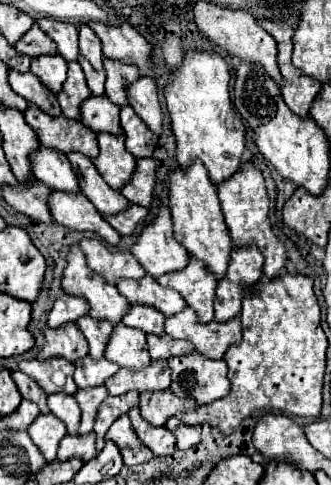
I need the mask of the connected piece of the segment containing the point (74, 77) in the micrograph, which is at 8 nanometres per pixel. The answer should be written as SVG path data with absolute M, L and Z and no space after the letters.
M70 61L68 63L68 77L60 89L60 93L56 93L56 99L62 107L62 113L70 119L80 119L80 103L86 101L90 97L90 89L86 85L82 67L78 61Z

